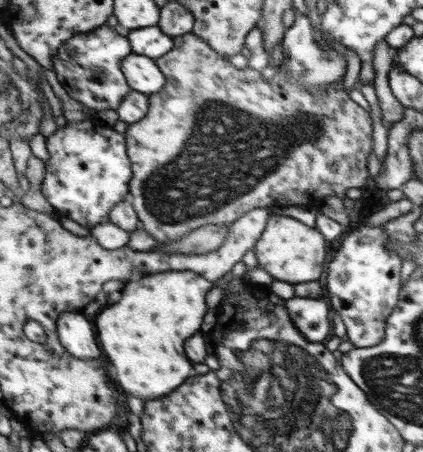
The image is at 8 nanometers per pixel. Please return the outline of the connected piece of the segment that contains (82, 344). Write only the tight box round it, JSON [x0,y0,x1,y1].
[59,312,102,360]

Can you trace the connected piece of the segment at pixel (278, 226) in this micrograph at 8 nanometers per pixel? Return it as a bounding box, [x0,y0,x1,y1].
[255,214,328,285]

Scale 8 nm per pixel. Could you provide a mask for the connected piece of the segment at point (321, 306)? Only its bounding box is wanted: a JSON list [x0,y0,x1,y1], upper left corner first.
[288,297,334,343]

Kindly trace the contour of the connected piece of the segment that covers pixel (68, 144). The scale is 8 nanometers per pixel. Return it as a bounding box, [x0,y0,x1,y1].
[41,122,135,229]

